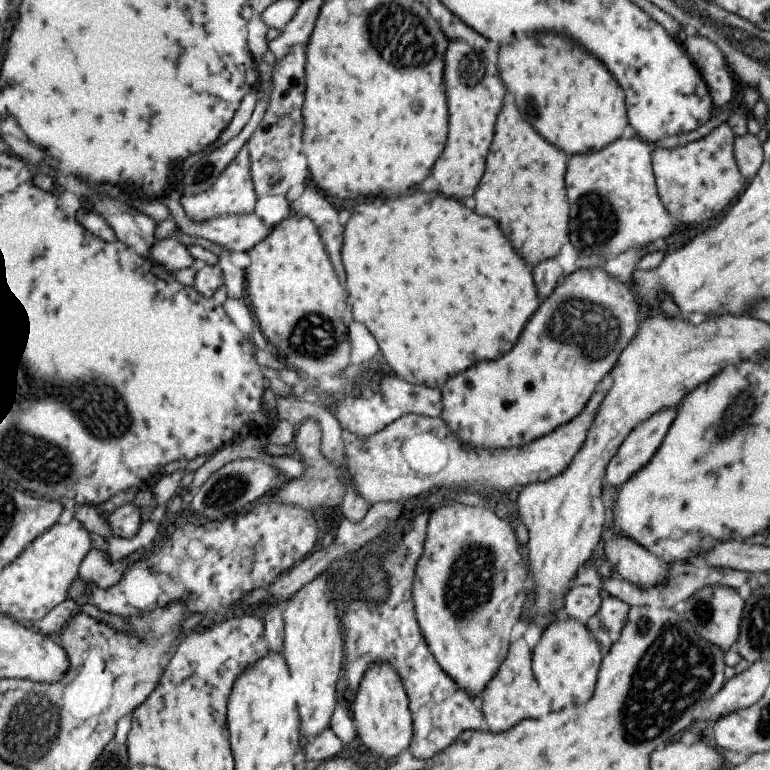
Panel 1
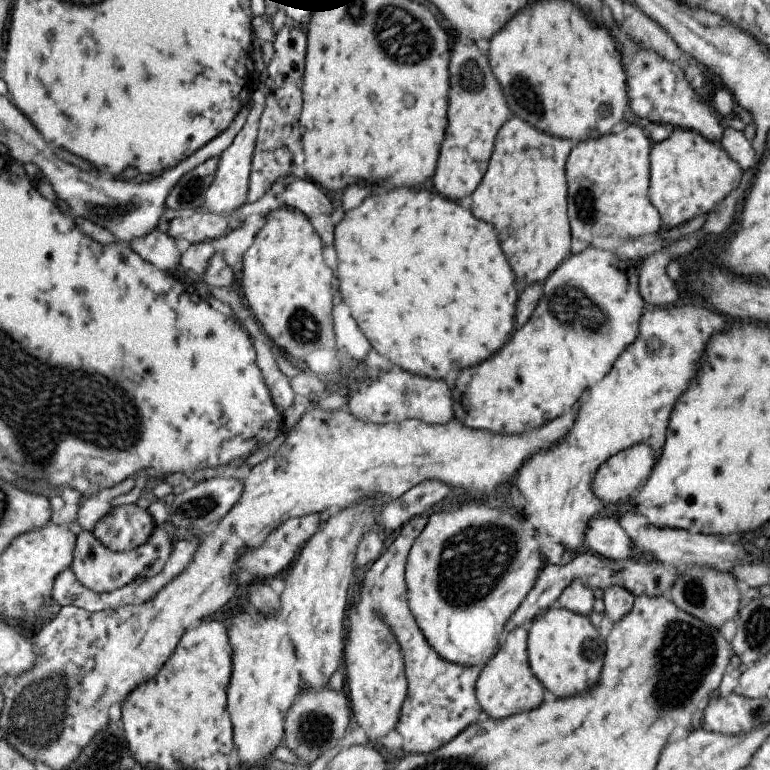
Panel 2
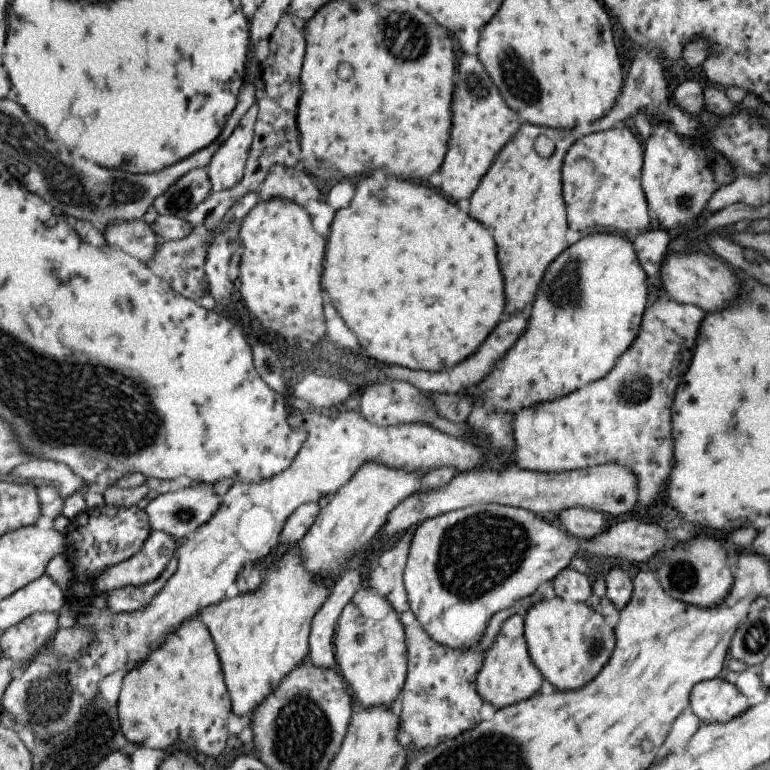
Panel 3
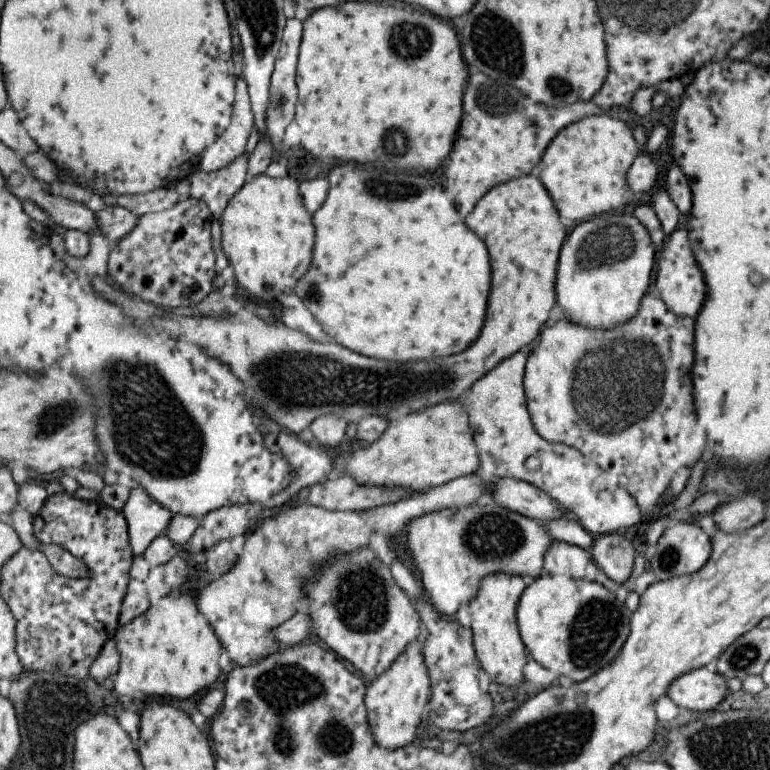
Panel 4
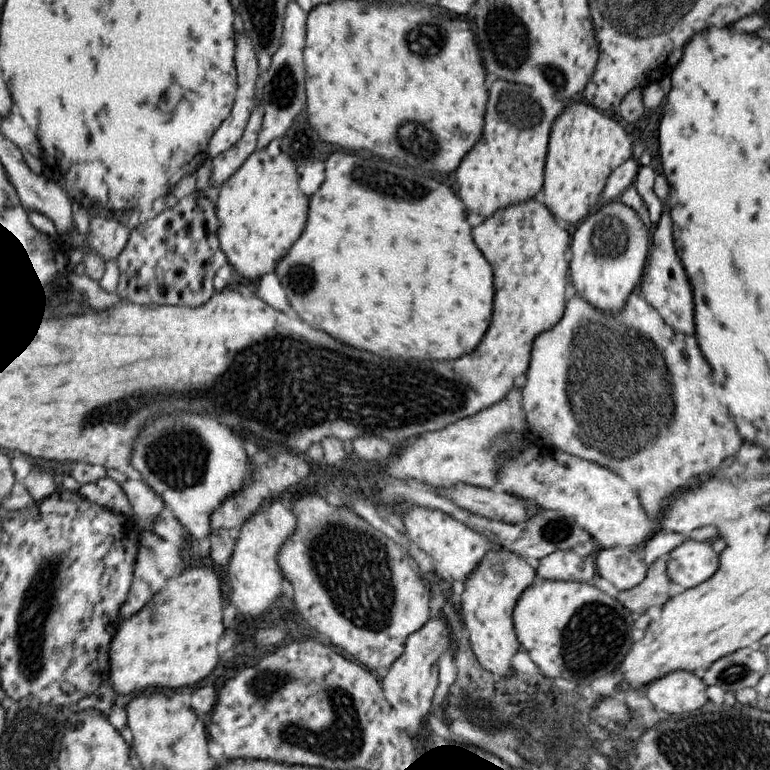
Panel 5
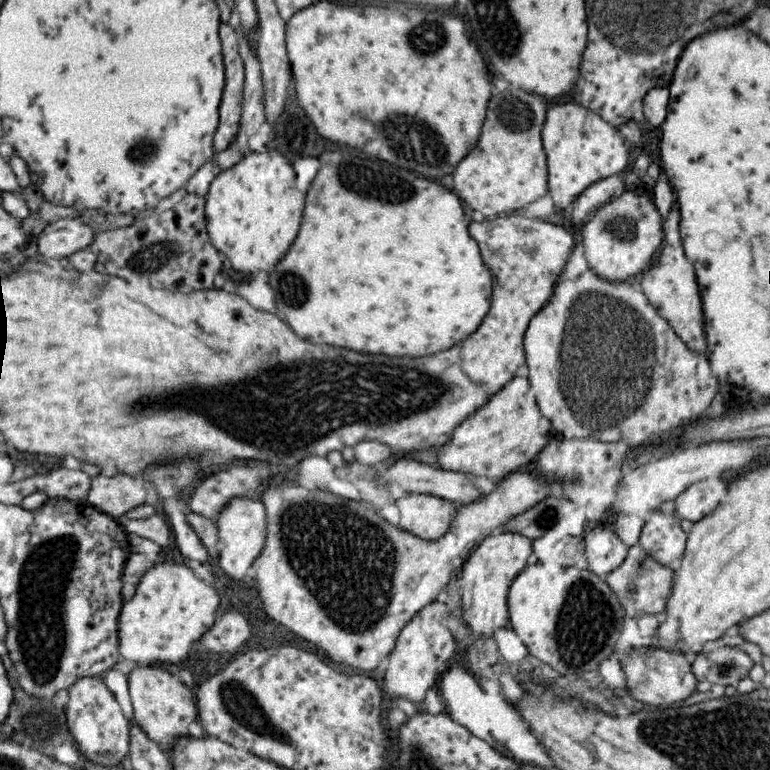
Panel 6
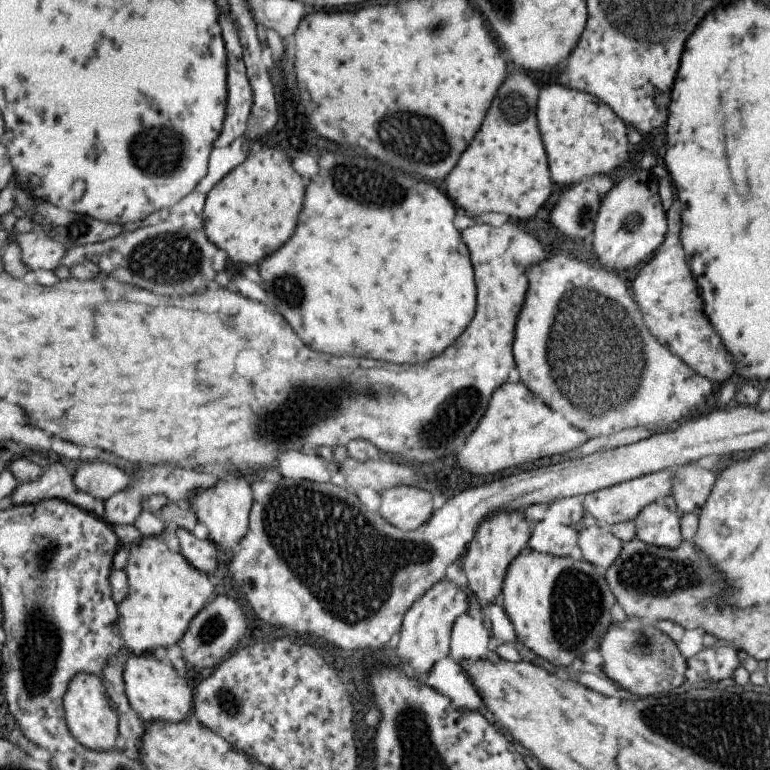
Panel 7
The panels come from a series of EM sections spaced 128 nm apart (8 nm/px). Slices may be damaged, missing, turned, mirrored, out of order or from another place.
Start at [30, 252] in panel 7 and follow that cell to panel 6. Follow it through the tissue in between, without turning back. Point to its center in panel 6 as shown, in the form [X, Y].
[61, 238]

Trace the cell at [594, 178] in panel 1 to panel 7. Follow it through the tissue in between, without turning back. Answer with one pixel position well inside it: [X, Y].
[582, 138]

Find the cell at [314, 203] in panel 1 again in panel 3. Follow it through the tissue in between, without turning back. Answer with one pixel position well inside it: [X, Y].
[296, 185]

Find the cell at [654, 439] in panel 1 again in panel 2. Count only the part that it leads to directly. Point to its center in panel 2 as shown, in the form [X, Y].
[621, 475]

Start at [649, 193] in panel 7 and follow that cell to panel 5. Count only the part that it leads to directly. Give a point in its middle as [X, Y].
[608, 251]

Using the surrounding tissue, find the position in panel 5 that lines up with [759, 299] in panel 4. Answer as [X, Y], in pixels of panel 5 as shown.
[750, 301]

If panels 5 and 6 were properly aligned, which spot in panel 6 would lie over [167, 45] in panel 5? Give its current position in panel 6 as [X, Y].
[159, 62]

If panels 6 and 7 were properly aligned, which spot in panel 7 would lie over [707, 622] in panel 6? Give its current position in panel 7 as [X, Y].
[711, 617]

